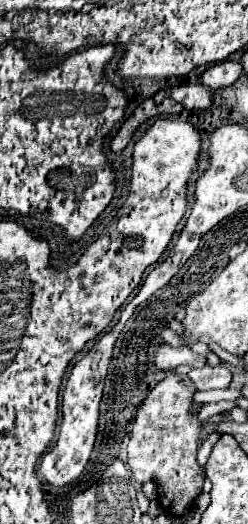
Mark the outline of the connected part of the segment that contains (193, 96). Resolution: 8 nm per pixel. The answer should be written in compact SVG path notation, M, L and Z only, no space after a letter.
M182 84L170 90L162 90L154 96L154 102L160 104L164 98L174 98L186 110L206 110L212 106L214 92L208 90L204 84Z

